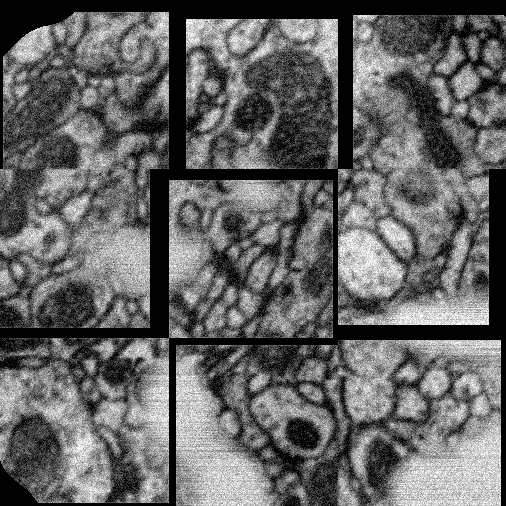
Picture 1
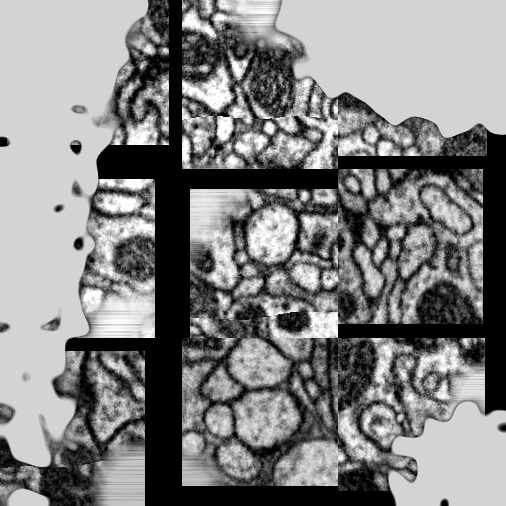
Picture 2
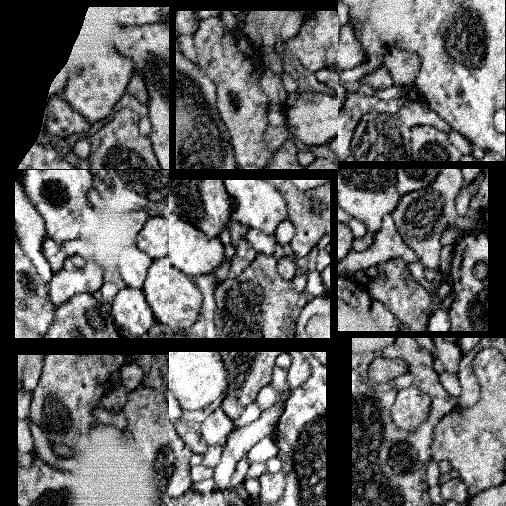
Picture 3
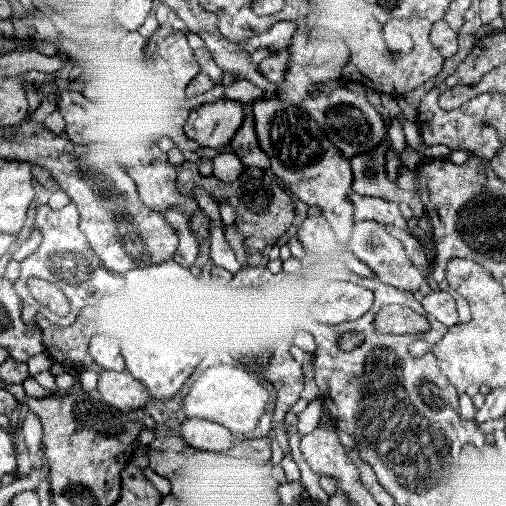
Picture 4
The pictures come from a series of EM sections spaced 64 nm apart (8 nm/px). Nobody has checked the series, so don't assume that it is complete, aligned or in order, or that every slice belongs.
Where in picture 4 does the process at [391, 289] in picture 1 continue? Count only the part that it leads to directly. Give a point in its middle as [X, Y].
[230, 395]

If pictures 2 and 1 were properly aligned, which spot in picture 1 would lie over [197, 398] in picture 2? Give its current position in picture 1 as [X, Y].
[432, 411]

